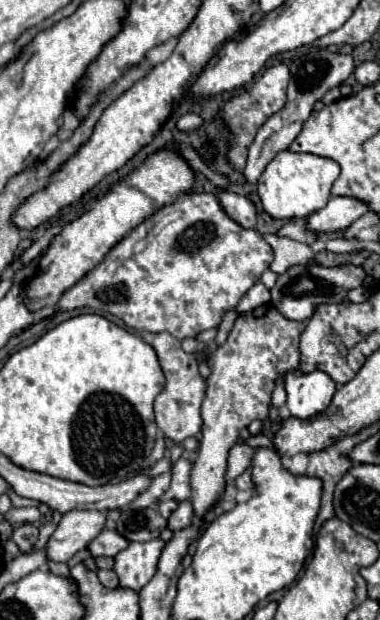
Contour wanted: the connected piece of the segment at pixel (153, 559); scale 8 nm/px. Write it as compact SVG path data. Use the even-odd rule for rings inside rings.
M152 539L146 543L130 543L124 551L114 557L114 571L122 587L140 591L156 573L158 559L166 543L162 539Z

